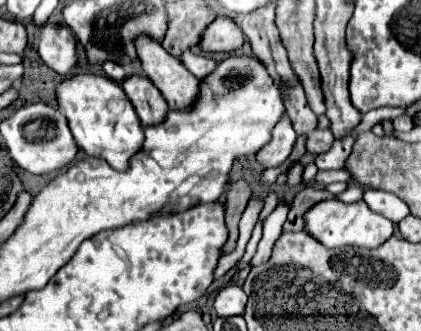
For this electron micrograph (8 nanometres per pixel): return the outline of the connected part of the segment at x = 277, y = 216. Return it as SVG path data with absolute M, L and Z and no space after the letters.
M282 202L282 204L278 204L276 210L264 220L264 234L262 234L262 240L260 240L260 244L258 244L258 250L256 250L256 254L254 254L252 262L250 262L252 266L262 264L262 262L266 262L266 260L270 258L270 250L272 250L274 242L278 240L278 236L282 234L282 226L284 226L284 222L286 222L286 214L288 214L288 206L286 206L286 202Z

